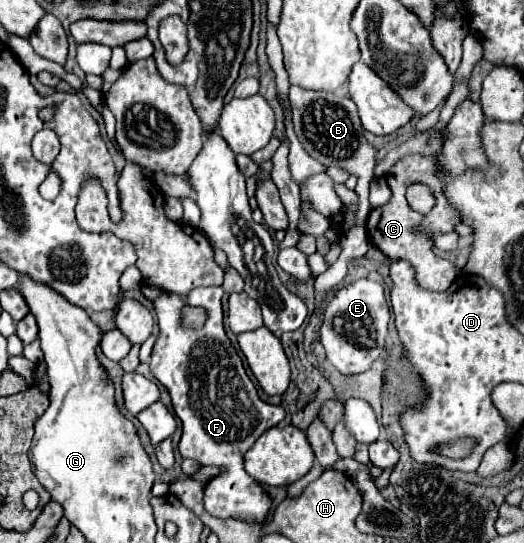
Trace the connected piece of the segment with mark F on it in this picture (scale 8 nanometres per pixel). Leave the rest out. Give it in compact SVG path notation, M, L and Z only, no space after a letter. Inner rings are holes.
M221 287L193 289L187 303L201 305L209 311L209 319L199 331L179 325L183 299L175 293L161 293L153 299L157 313L159 337L151 353L151 373L171 395L175 415L181 419L181 457L199 461L201 465L223 465L217 477L205 485L205 509L213 517L239 519L245 523L263 523L271 509L271 497L243 469L243 455L253 447L263 431L275 427L285 417L283 407L273 407L259 399L255 385L243 369L241 357L233 349L223 329Z

